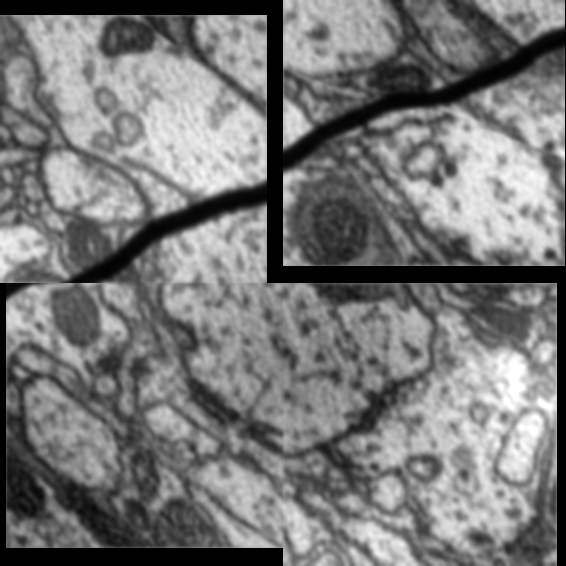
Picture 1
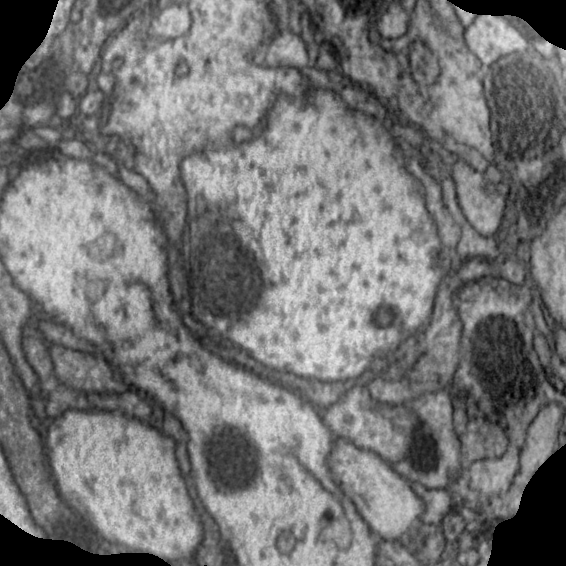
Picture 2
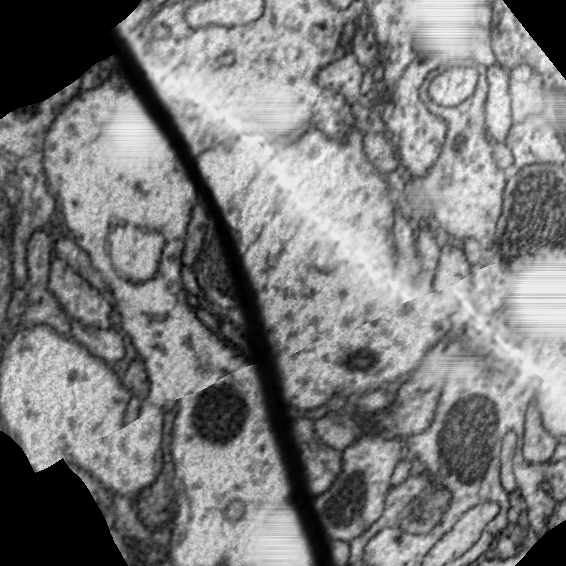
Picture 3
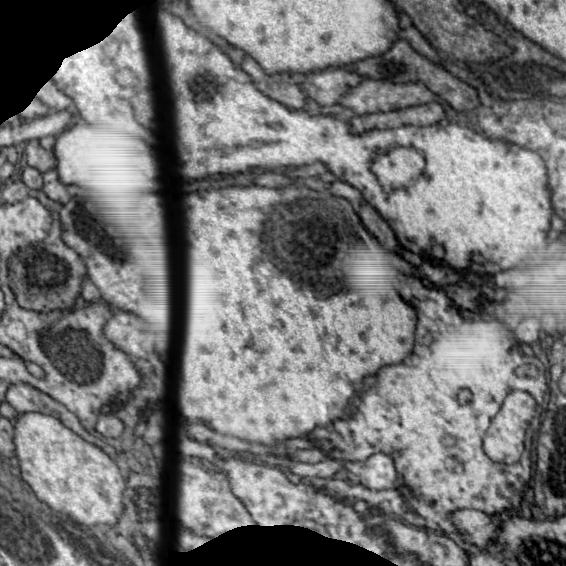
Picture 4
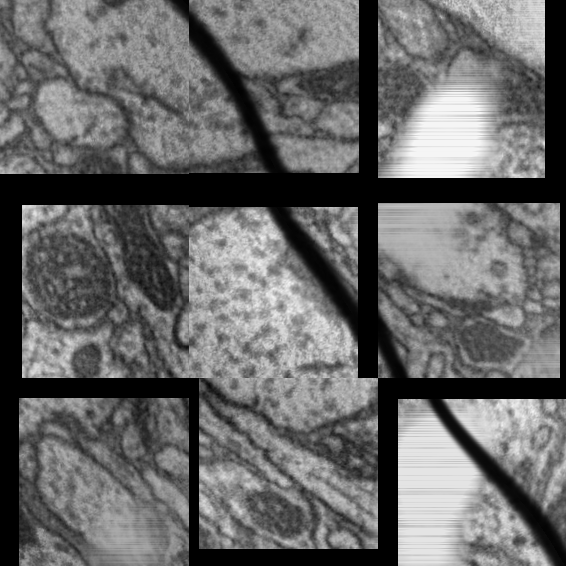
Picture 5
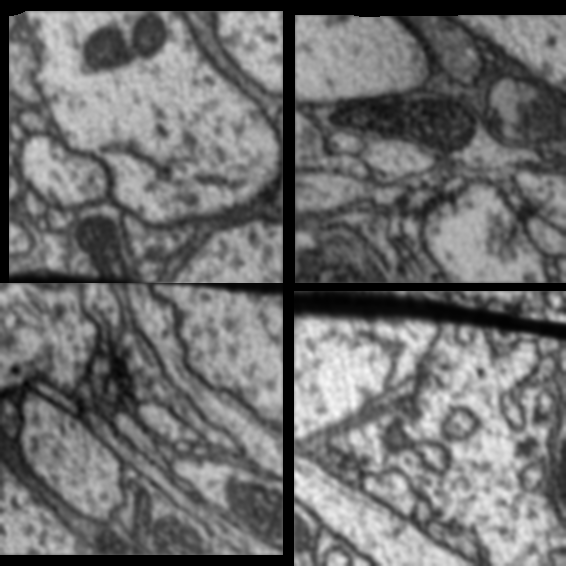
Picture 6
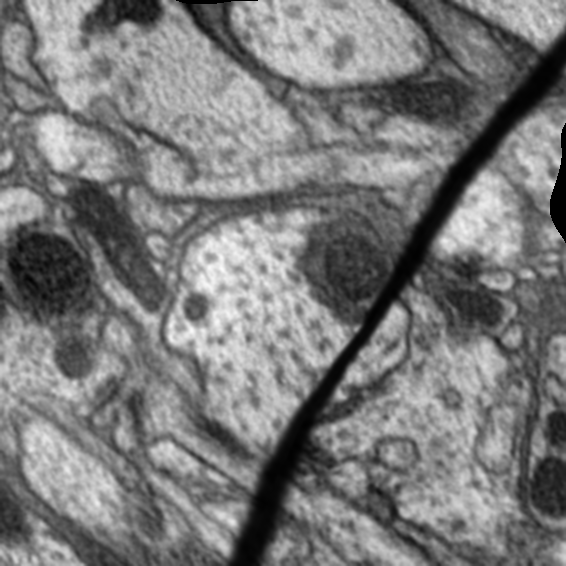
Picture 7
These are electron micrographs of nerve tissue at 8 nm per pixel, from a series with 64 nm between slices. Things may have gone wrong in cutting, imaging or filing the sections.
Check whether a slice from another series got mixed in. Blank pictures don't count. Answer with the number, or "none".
none

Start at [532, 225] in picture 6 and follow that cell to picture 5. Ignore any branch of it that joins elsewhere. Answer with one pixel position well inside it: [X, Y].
[520, 235]

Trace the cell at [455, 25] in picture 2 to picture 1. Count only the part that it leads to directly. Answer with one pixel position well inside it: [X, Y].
[252, 543]

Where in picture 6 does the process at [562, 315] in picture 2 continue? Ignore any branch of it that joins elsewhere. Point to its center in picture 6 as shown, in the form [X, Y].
[62, 450]

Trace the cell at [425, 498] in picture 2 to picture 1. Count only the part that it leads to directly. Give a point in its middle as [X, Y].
[55, 221]

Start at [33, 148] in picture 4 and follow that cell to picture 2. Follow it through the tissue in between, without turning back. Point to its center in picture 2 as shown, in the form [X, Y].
[428, 554]

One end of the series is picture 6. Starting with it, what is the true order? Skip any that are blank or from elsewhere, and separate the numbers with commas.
6, 5, 7, 1, 4, 3, 2

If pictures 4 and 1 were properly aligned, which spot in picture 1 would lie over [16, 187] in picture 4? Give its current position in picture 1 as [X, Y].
[13, 211]

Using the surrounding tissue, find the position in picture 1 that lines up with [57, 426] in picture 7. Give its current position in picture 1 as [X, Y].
[62, 394]

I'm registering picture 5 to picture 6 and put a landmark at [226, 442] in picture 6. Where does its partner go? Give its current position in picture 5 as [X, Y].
[240, 446]

